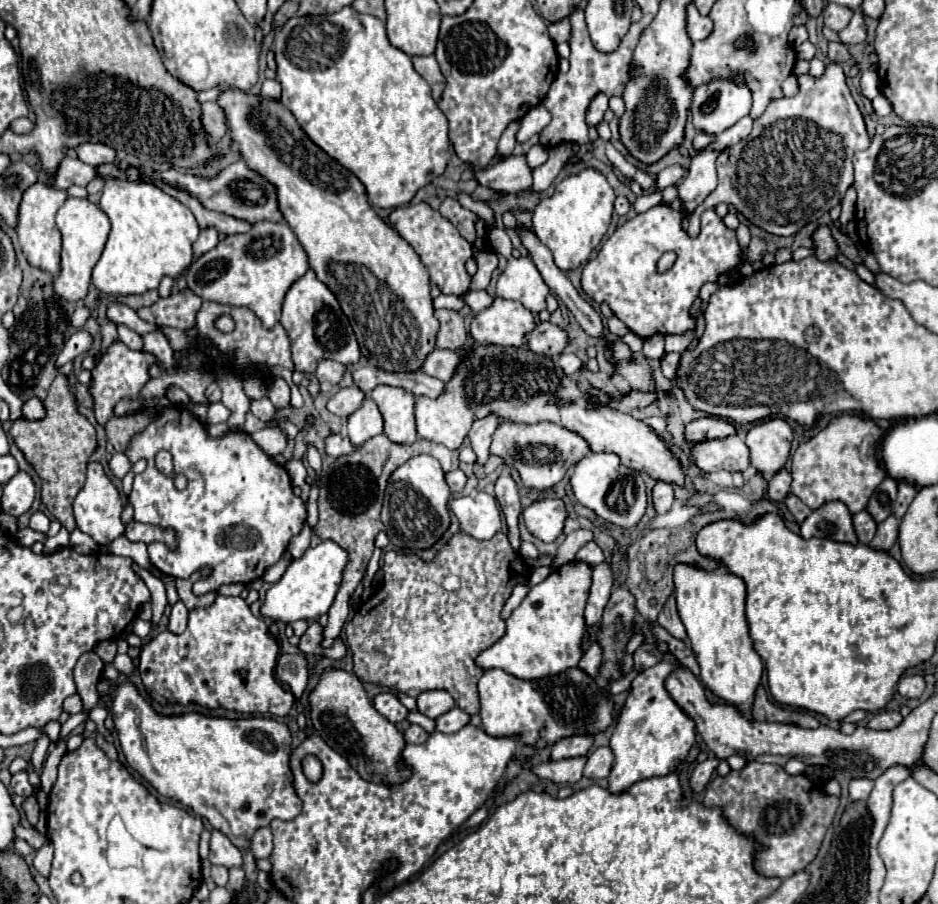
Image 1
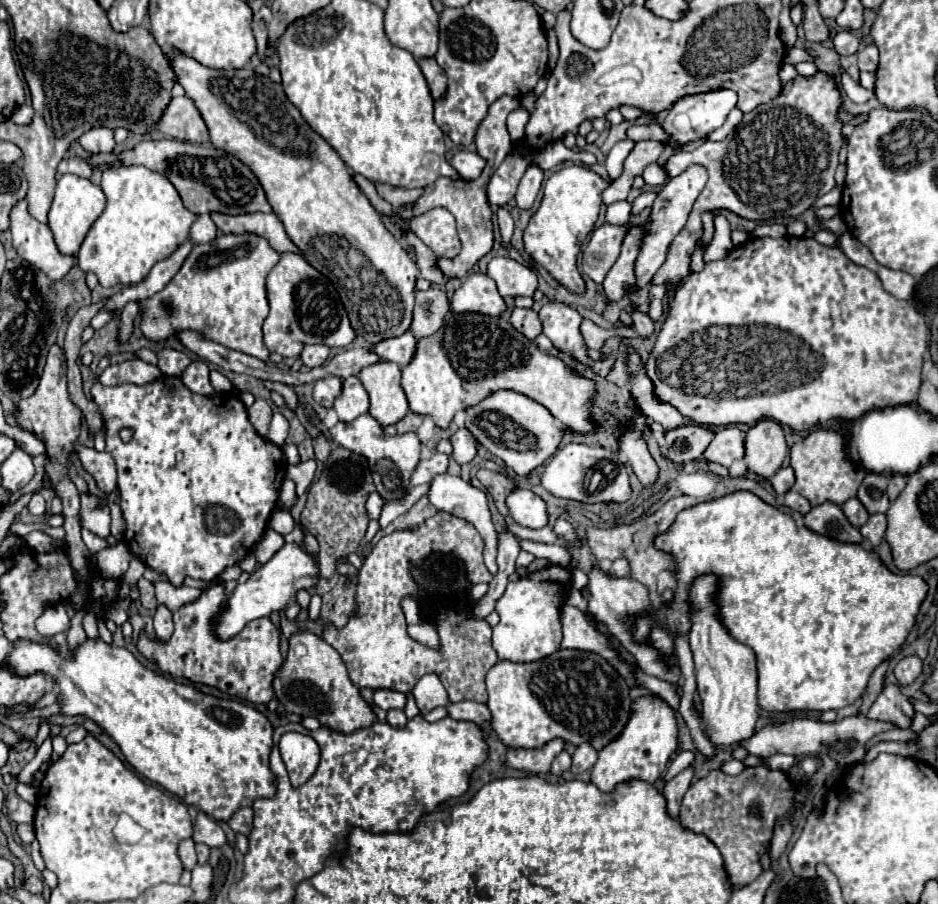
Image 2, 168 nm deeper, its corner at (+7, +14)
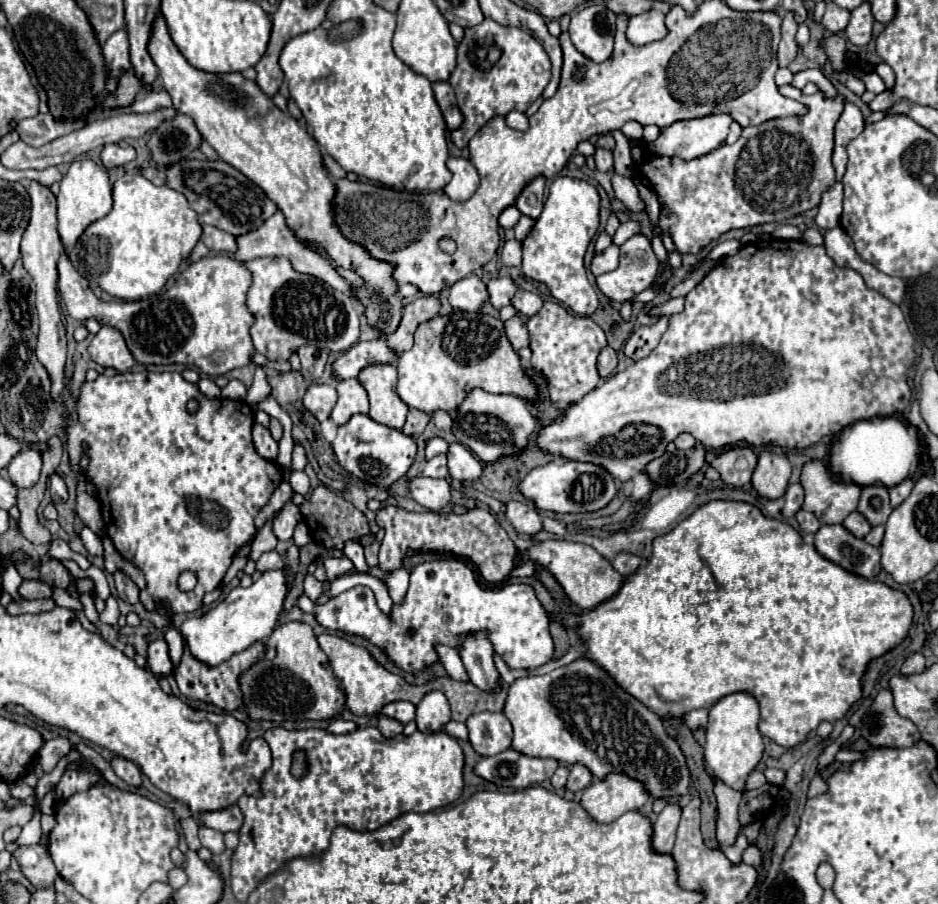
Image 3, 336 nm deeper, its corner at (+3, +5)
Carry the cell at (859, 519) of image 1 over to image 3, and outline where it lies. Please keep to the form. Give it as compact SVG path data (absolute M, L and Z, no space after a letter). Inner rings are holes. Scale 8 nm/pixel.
M853 511L853 513L843 521L843 527L845 527L849 533L853 533L855 537L859 537L859 539L863 539L863 537L871 531L869 521L867 521L861 513L857 513L857 511Z

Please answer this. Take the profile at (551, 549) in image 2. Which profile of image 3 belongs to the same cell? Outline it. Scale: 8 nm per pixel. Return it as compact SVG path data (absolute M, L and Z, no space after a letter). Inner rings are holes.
M423 475L409 479L409 493L413 501L429 511L443 511L451 497L451 489L445 479L431 479Z

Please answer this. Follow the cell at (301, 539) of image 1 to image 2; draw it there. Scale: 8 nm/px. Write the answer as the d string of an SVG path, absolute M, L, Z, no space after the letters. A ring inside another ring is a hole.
M275 512L273 518L271 518L271 528L273 528L275 532L279 532L281 536L293 532L293 528L295 528L295 520L293 520L291 512Z

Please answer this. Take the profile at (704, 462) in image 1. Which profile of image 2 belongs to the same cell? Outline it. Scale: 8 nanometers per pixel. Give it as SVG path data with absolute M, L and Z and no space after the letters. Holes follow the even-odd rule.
M725 426L715 432L713 442L707 446L703 456L709 462L731 466L733 460L743 458L743 430L737 426Z

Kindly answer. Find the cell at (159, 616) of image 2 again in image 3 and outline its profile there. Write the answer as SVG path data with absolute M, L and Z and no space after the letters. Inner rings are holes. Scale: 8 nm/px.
M157 639L147 649L147 665L153 675L167 677L173 671L173 663L167 655L167 643L163 639Z

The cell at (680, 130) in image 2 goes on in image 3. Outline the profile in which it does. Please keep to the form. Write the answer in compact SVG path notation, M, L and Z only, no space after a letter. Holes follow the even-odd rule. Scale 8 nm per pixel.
M729 115L677 121L661 131L659 139L649 145L649 151L655 155L675 155L685 161L697 159L725 143L731 123Z

